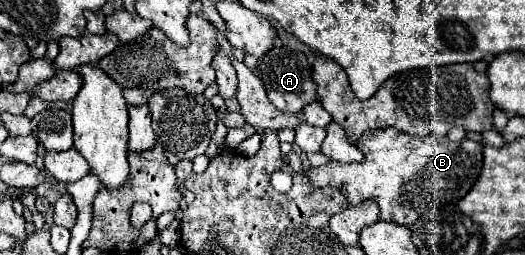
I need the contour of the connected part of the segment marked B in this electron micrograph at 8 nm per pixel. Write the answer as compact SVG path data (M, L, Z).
M383 128L365 132L357 140L357 148L365 156L361 162L341 164L331 160L325 166L309 166L305 176L313 188L337 188L351 206L373 198L379 204L379 220L401 226L411 226L431 208L461 200L475 184L483 166L483 146L467 138L461 142L439 136L417 138L397 132L397 128Z

